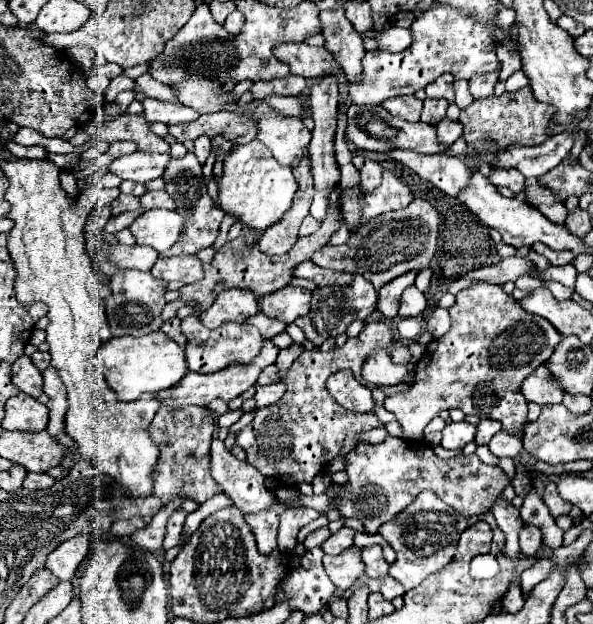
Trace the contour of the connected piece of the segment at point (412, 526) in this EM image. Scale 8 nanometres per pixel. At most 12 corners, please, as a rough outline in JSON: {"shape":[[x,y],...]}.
{"shape":[[432,491],[382,525],[396,551],[390,575],[418,587],[456,551],[460,533],[484,519],[504,533],[490,511],[464,517]]}

